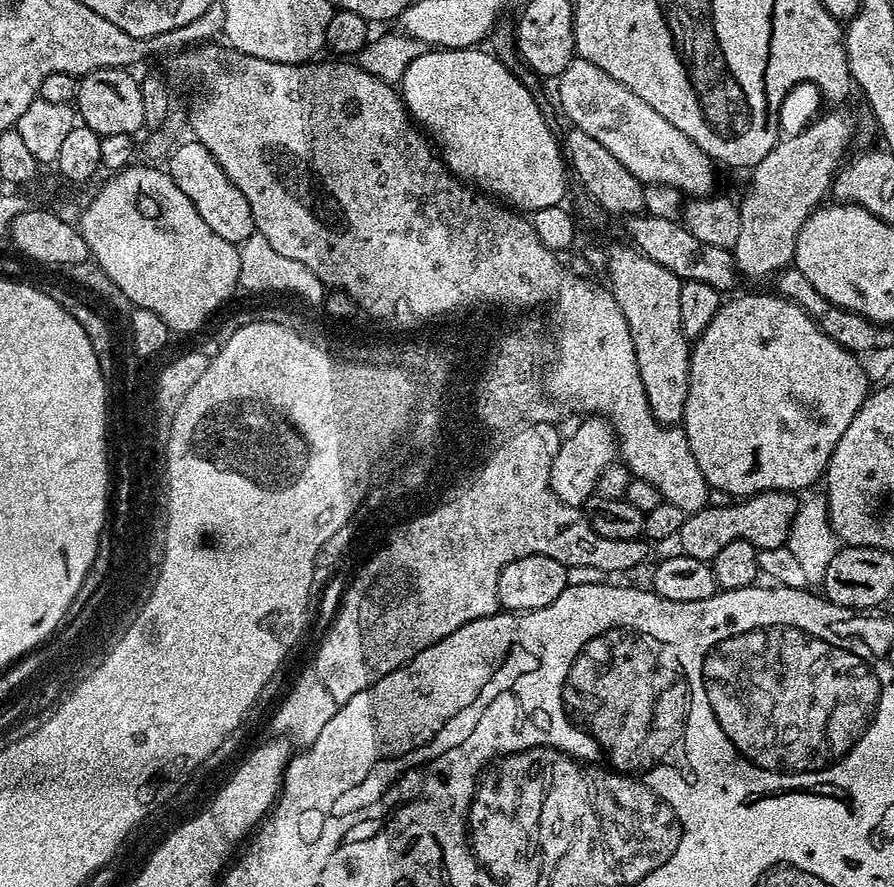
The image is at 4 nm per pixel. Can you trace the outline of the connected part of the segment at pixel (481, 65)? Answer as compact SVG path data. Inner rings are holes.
M473 46L421 51L420 56L406 66L398 85L408 115L434 141L446 167L477 189L487 190L505 205L524 214L560 204L564 196L564 172L566 176L561 141L552 133L529 85L523 84L519 75L512 73L513 69L491 51L482 49Z

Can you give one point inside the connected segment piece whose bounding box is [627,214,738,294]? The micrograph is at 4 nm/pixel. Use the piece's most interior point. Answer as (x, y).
(669, 243)

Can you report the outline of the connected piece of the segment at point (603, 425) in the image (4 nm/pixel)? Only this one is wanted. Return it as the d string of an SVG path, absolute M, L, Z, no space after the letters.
M584 418L572 433L565 435L560 441L558 454L554 454L554 466L548 471L550 490L566 506L580 508L587 505L596 491L599 476L618 456L618 441L612 425L603 418Z

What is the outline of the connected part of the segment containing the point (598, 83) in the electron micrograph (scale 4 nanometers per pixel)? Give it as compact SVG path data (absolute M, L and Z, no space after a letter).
M579 58L572 59L570 66L566 66L564 73L558 77L558 84L560 108L572 119L571 127L586 130L590 138L602 142L602 146L606 146L606 150L610 150L610 154L614 154L614 158L618 158L618 162L622 162L622 166L626 166L626 170L630 170L630 174L634 174L634 178L638 178L641 184L674 187L688 198L713 195L712 187L716 184L717 165L712 157L707 156L697 144L690 142L690 138L686 138L686 134L678 130L678 126L666 122L666 118L658 114L658 110L646 106L646 102L642 102L642 98L638 98L634 90L622 86L622 82L610 78L610 74L598 70L594 62L586 62Z

